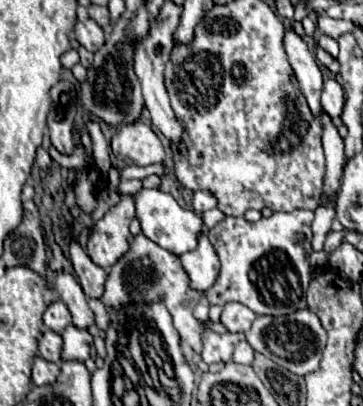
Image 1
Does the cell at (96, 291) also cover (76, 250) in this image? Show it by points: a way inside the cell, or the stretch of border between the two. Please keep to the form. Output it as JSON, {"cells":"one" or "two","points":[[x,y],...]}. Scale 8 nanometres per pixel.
{"cells":"one","points":[[94,282]]}

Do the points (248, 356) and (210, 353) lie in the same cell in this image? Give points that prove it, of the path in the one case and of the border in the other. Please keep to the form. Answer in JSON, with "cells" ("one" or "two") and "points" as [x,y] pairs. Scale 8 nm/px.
{"cells":"two","points":[[233,361],[234,348],[241,343],[241,339],[243,337]]}

